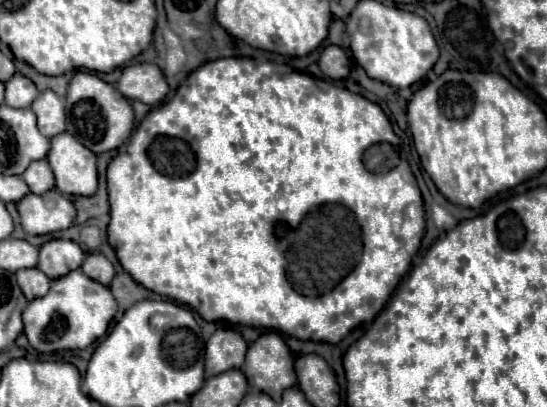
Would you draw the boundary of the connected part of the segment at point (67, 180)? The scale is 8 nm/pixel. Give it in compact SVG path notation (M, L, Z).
M64 132L52 138L48 164L56 176L56 188L60 188L62 194L92 196L96 192L96 154L80 146L72 134Z

